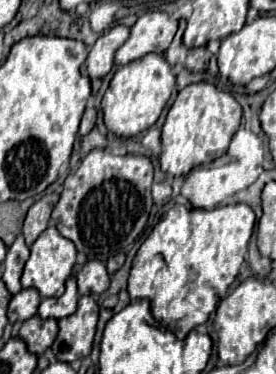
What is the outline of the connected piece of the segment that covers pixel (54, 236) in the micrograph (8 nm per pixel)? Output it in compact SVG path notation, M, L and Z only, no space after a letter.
M51 224L31 246L31 256L25 262L21 284L23 288L37 288L41 298L59 298L65 290L65 280L71 274L75 264L75 246L67 238L63 238L57 228Z

